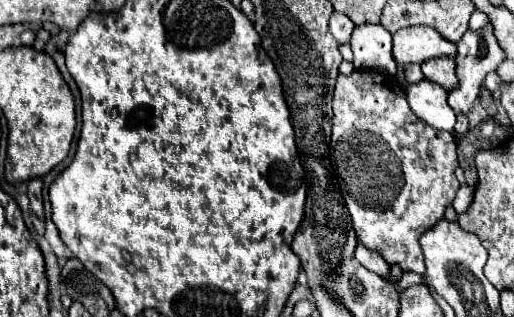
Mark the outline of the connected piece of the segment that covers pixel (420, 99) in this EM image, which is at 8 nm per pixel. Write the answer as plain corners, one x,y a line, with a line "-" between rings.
423,79
419,83
407,83
405,95
413,113
421,121
435,129
453,132
456,114
447,105
447,91
443,87

